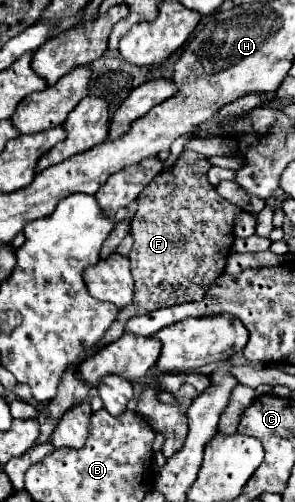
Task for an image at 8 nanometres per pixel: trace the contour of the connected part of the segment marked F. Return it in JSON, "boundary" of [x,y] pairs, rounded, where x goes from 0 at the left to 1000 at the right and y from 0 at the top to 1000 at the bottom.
{"boundary":[[[631,299],[603,311],[597,327],[549,339],[468,390],[468,418],[447,438],[454,490],[434,506],[447,550],[454,550],[454,598],[441,610],[414,614],[380,641],[380,649],[346,669],[332,689],[292,697],[210,749],[197,765],[197,785],[149,817],[136,817],[136,873],[129,880],[163,880],[183,849],[203,829],[258,809],[264,801],[298,797],[305,765],[258,749],[258,733],[298,709],[325,705],[359,685],[380,685],[420,665],[427,641],[454,629],[481,629],[563,610],[678,602],[698,590],[705,570],[759,542],[766,518],[793,486],[793,430],[814,422],[807,410],[766,402],[725,371],[705,363],[705,335],[719,327],[692,307]]]}

